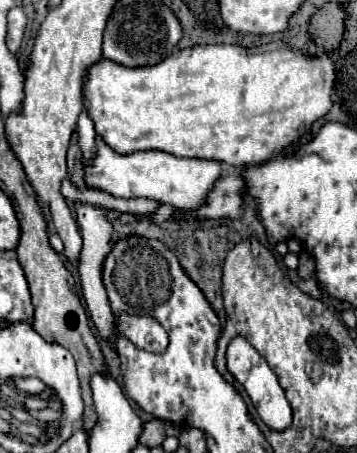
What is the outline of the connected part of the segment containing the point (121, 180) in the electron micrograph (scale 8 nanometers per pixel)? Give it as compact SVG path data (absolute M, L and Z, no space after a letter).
M97 134L95 138L95 156L91 160L81 158L85 170L85 184L93 190L109 192L117 198L151 198L157 202L173 204L181 210L193 210L205 202L207 192L213 188L213 182L221 176L219 162L199 160L199 158L179 158L161 150L143 150L131 154L119 154L105 144Z

